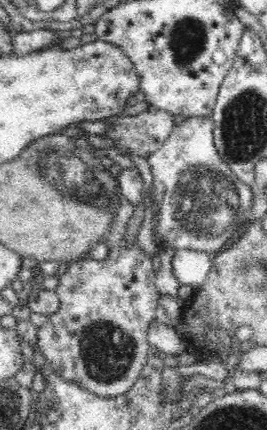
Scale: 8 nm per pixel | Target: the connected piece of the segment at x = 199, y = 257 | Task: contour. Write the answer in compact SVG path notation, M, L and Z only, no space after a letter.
M176 250L171 262L173 276L180 285L196 289L209 277L212 256L197 250Z

